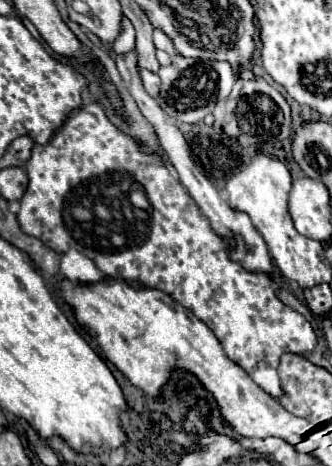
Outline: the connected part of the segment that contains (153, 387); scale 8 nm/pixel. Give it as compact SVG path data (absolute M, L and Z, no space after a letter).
M103 277L95 283L73 283L63 279L59 295L73 309L77 323L101 347L103 355L141 391L159 395L169 373L179 367L193 373L207 391L213 393L225 421L243 437L279 437L291 445L303 441L313 423L289 413L281 403L267 395L243 367L227 359L215 333L171 295L147 287L129 285L119 277Z

